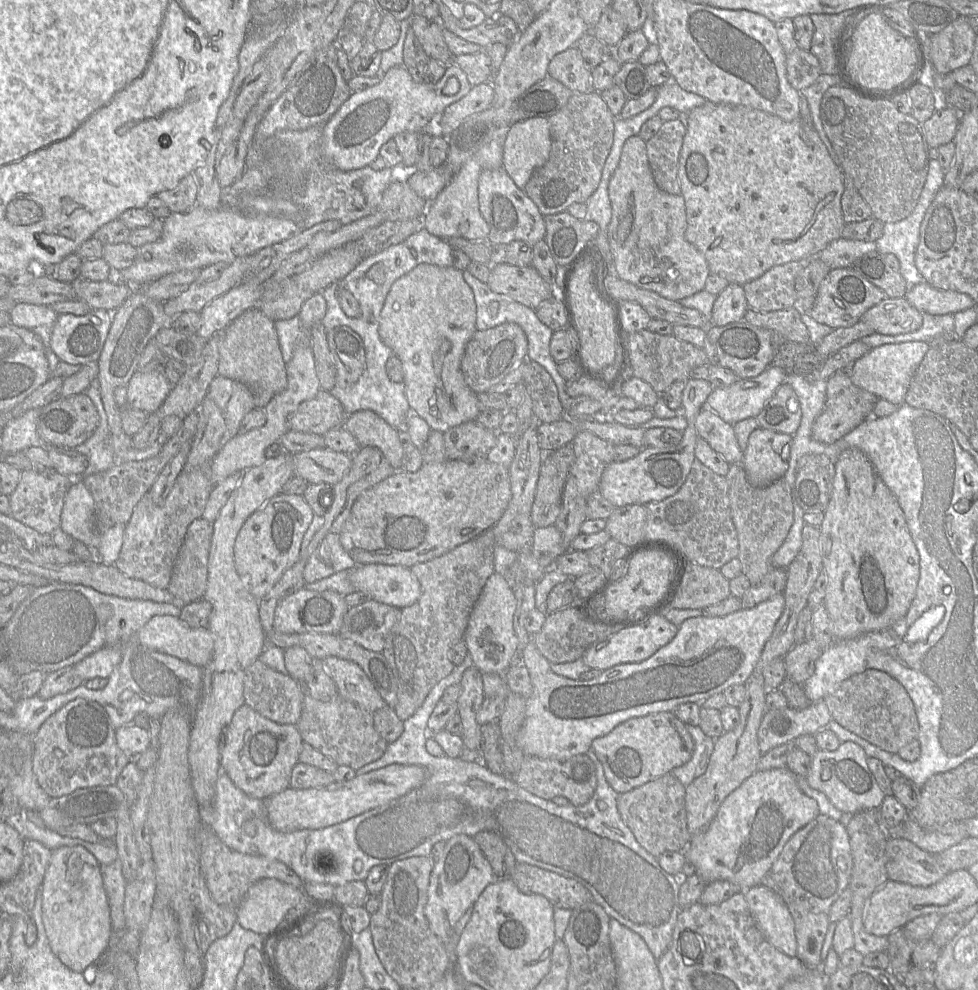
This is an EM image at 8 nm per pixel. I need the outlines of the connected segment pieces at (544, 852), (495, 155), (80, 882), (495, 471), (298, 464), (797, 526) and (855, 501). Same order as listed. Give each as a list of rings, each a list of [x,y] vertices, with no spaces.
[[[467,658],[464,664],[459,664],[448,676],[441,679],[431,689],[416,712],[403,722],[404,730],[401,736],[395,742],[388,744],[379,759],[355,771],[358,776],[390,764],[418,765],[425,768],[428,774],[421,786],[339,824],[315,830],[302,829],[284,833],[270,825],[265,800],[246,795],[232,782],[220,764],[214,801],[209,808],[199,808],[203,823],[234,851],[280,861],[293,870],[304,883],[327,883],[333,886],[351,881],[364,881],[370,869],[376,865],[390,865],[395,861],[415,856],[431,856],[435,843],[446,842],[455,835],[465,834],[473,838],[481,831],[494,832],[509,847],[518,863],[555,872],[585,886],[593,900],[601,905],[611,918],[617,919],[643,938],[658,962],[671,943],[673,929],[682,910],[678,902],[682,876],[667,873],[660,866],[657,858],[639,844],[632,831],[623,822],[617,808],[618,793],[609,785],[602,763],[592,747],[587,755],[596,768],[597,787],[590,801],[581,806],[572,804],[558,806],[553,800],[540,798],[510,778],[491,773],[481,761],[467,761],[450,758],[447,755],[434,757],[427,752],[425,744],[427,738],[431,736],[427,729],[427,722],[433,709],[444,691],[449,686],[459,684],[463,673],[473,665],[473,661]]]
[[[500,127],[492,134],[492,140],[470,157],[446,187],[429,203],[424,213],[424,228],[432,235],[447,240],[462,237],[470,241],[488,241],[490,227],[479,209],[478,183],[484,170],[503,167],[504,143],[510,127]]]
[[[82,846],[53,849],[41,895],[42,921],[53,954],[74,972],[97,965],[108,951],[112,926],[101,865],[96,858]]]
[[[485,456],[426,462],[415,472],[399,470],[358,496],[339,533],[341,545],[356,565],[387,564],[410,568],[437,558],[479,536],[502,517],[512,494],[508,468]]]
[[[323,447],[292,454],[292,463],[293,476],[301,477],[308,484],[333,486],[350,469],[352,455]]]
[[[793,498],[793,509],[794,509],[794,521],[793,525],[781,547],[774,553],[771,558],[772,567],[784,568],[790,565],[790,563],[797,556],[802,546],[802,530],[805,525],[803,519],[806,513],[794,500]]]
[[[847,449],[837,458],[831,498],[819,528],[822,567],[828,576],[823,604],[830,620],[832,643],[885,629],[903,618],[916,594],[919,552],[898,500],[861,451]]]

